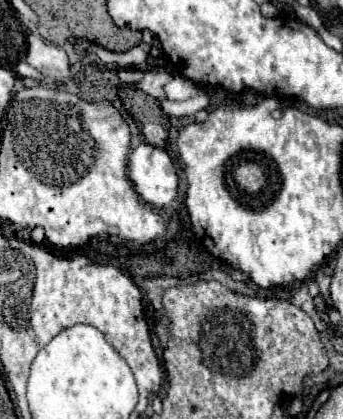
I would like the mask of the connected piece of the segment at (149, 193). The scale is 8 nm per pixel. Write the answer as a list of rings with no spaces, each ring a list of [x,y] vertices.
[[[148,144],[136,146],[128,156],[128,178],[136,194],[154,208],[168,206],[178,192],[178,176],[166,150]]]

